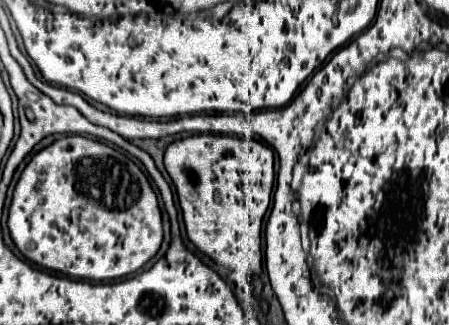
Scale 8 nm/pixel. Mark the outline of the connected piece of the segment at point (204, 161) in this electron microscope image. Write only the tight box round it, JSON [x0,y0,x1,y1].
[164,135,274,275]

